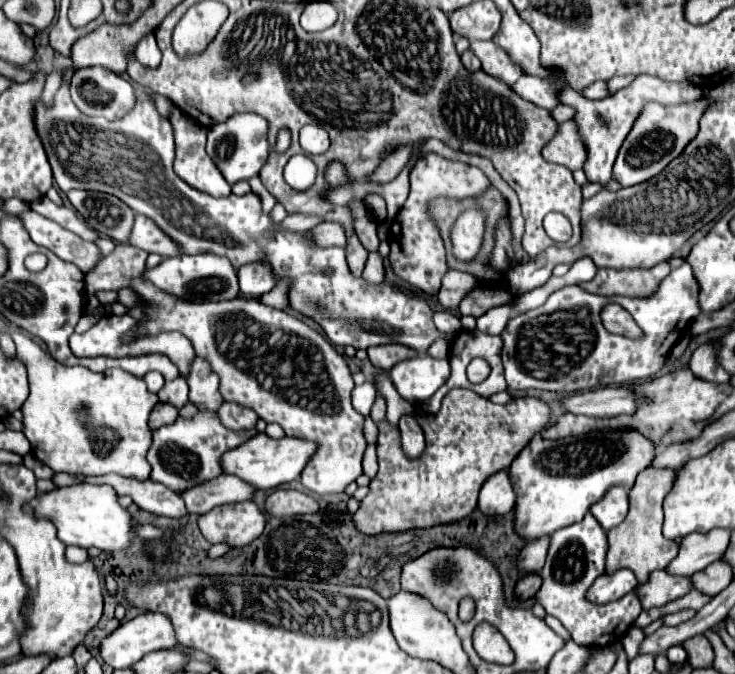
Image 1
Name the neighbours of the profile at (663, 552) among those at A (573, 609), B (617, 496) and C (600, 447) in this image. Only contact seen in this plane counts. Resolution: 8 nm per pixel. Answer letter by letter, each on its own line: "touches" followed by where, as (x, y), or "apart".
A: touches (607, 551)
B: touches (626, 514)
C: touches (637, 475)

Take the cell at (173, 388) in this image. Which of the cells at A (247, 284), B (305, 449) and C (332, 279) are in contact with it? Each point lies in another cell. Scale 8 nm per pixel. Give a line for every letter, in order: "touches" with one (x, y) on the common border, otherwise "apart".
A: apart
B: apart
C: apart

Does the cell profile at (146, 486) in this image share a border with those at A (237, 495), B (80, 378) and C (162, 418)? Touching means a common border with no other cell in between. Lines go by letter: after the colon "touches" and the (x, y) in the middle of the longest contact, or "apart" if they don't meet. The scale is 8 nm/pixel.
A: touches (184, 503)
B: touches (117, 474)
C: apart

